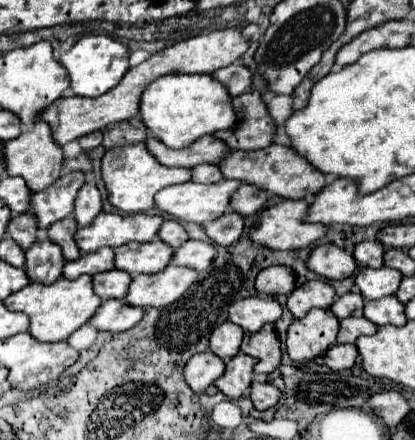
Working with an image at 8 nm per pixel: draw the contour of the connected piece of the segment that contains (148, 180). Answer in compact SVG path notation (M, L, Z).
M144 142L134 146L120 146L106 150L102 156L102 180L108 190L108 202L122 210L124 214L148 212L154 206L154 194L166 186L182 184L190 180L190 170L186 168L166 168L156 164L156 158L146 150Z

